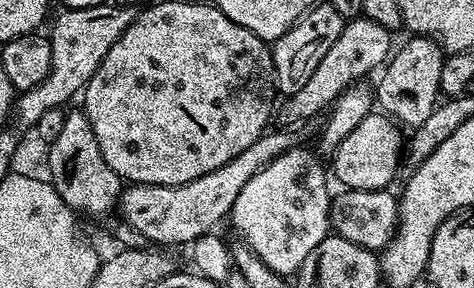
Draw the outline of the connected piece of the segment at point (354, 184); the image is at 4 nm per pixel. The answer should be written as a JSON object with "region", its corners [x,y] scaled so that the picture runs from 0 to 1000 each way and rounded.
{"region":[[[783,392],[736,465],[715,503],[707,538],[696,552],[696,594],[726,656],[753,663],[808,663],[819,632],[835,608],[835,590],[848,580],[848,528],[857,510],[857,483],[835,417],[819,410],[808,392]]]}

